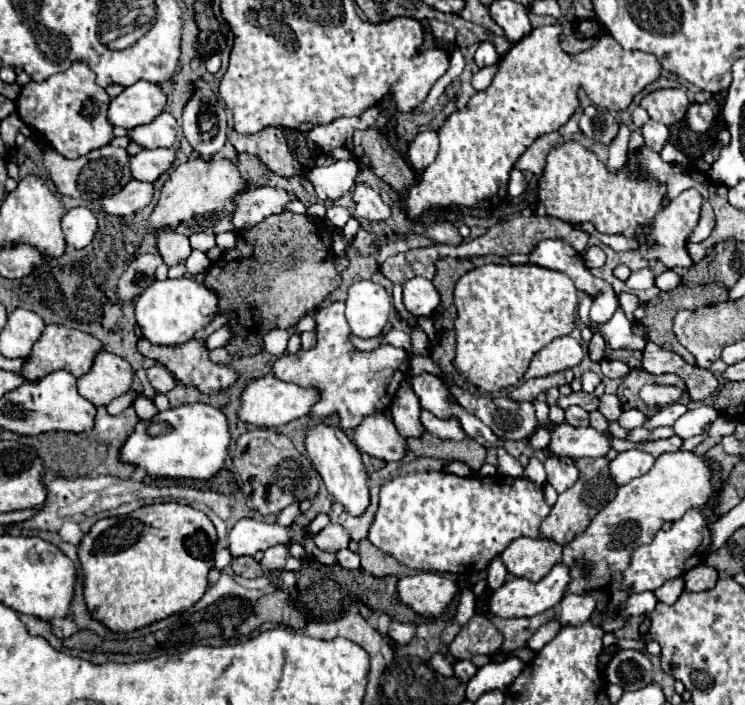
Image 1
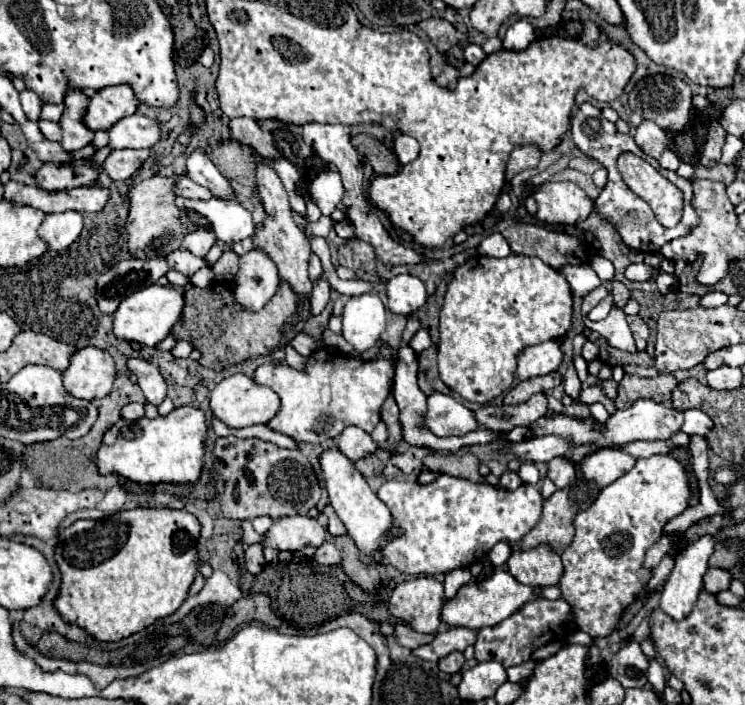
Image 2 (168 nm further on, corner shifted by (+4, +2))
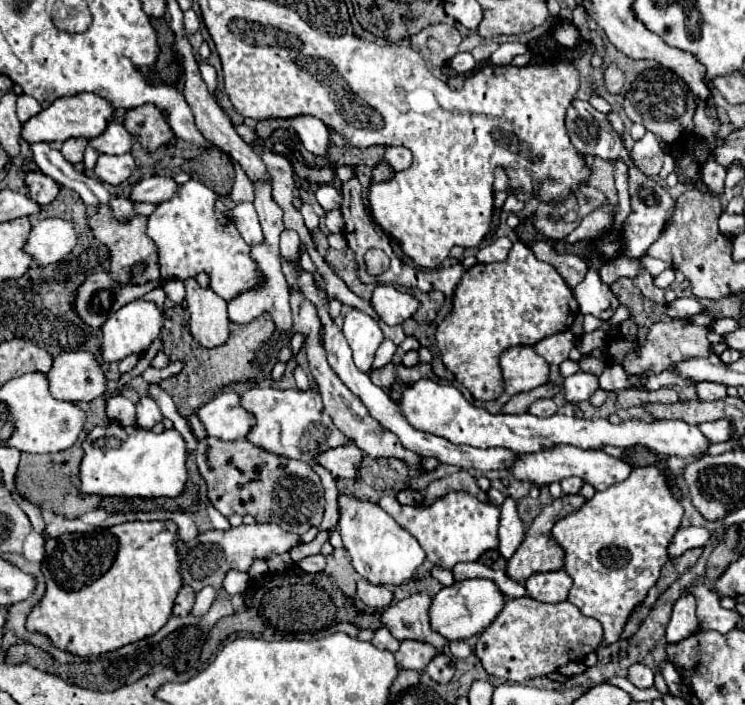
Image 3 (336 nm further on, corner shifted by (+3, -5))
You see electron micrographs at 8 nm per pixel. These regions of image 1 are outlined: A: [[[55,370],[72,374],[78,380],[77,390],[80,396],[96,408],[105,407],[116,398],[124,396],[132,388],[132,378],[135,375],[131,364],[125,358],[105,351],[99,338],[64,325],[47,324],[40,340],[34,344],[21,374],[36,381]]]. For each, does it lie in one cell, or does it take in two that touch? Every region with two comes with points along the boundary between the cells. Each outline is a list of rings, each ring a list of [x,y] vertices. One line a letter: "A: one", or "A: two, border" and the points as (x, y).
A: two, border (104, 351), (100, 351), (92, 359), (90, 369), (77, 379)

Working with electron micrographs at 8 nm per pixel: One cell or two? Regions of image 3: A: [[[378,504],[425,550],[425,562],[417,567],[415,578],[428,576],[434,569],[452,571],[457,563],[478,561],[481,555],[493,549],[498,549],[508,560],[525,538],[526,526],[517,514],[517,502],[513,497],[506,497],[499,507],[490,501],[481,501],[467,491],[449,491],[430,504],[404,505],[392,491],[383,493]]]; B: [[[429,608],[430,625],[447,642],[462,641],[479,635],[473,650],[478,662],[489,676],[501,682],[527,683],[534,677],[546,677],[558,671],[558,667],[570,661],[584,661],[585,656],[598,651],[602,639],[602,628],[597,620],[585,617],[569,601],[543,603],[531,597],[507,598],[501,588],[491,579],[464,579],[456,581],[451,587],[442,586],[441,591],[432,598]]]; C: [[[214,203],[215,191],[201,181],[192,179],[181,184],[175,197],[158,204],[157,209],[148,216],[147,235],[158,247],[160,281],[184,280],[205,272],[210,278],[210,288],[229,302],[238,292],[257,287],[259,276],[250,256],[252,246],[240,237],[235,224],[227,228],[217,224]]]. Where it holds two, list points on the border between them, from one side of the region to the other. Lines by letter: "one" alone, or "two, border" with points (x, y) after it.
A: two, border (501, 507), (499, 528), (498, 548)
B: two, border (508, 598), (503, 609), (479, 635)
C: one

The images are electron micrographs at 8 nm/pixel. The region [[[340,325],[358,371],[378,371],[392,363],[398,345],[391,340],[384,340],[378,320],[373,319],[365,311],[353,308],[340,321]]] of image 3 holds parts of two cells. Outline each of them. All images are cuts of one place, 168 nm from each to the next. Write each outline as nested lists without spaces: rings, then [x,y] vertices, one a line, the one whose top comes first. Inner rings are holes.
[[[353,308],[340,321],[340,325],[351,348],[354,365],[362,373],[370,372],[374,355],[384,340],[380,322],[365,311]]]
[[[383,340],[374,355],[372,370],[378,371],[379,369],[383,369],[385,365],[392,363],[393,354],[397,350],[397,347],[398,345],[395,345],[391,340]]]

